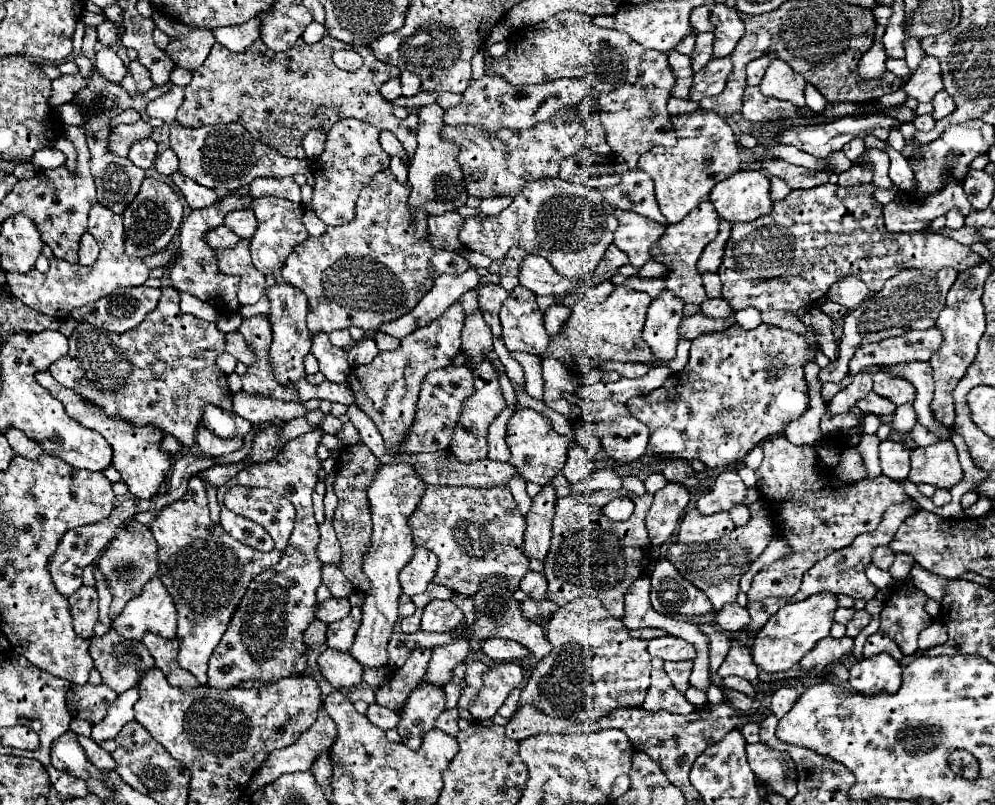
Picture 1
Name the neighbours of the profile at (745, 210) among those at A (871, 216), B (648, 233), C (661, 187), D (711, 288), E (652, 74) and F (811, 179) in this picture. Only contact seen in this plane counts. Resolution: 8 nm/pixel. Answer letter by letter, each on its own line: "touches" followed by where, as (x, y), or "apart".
A: touches (756, 218)
B: apart
C: touches (723, 180)
D: apart
E: apart
F: touches (763, 173)

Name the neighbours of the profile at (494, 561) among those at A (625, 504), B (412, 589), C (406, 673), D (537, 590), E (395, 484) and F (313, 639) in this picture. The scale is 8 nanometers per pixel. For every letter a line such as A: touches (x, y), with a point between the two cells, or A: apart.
A: apart
B: touches (434, 554)
C: apart
D: touches (522, 578)
E: touches (412, 514)
F: apart

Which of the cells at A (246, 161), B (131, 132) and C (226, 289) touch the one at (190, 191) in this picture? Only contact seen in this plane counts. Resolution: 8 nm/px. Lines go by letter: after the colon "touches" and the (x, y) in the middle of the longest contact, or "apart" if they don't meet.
A: touches (198, 183)
B: apart
C: touches (209, 204)

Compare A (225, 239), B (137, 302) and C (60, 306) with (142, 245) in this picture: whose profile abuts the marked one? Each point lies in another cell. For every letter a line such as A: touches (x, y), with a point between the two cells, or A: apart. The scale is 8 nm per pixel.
A: apart
B: apart
C: touches (127, 254)

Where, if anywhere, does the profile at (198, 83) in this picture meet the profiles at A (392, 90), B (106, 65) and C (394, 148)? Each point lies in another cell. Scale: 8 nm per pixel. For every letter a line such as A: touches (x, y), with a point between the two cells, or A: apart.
A: touches (382, 84)
B: apart
C: touches (398, 140)

